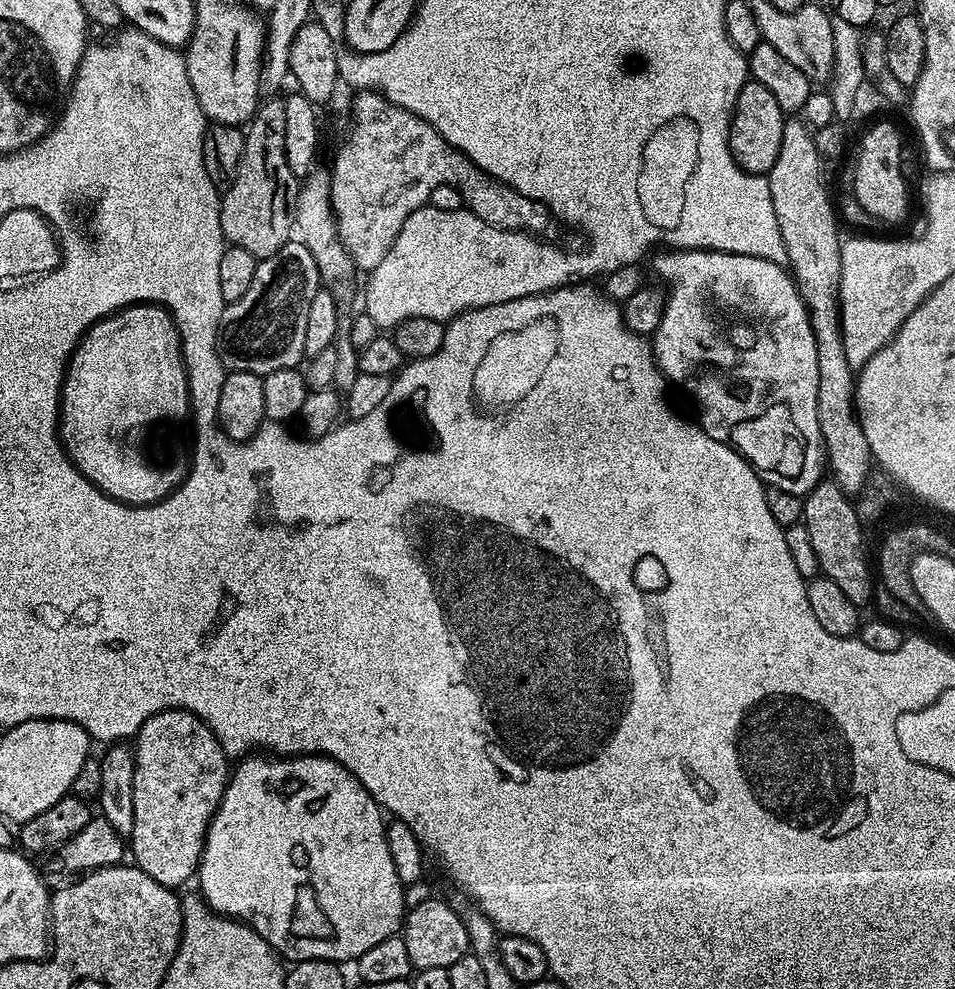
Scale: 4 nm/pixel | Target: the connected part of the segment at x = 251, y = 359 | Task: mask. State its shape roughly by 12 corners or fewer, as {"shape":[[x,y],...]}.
{"shape":[[289,239],[225,307],[228,372],[264,377],[305,359],[310,250]]}

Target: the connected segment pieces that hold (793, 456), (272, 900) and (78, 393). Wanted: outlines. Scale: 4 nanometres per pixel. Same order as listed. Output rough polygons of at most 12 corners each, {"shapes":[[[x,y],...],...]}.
{"shapes":[[[664,250],[650,337],[769,488],[826,472],[818,346],[784,264]],[[328,756],[231,769],[198,892],[288,962],[401,931],[385,813]],[[171,312],[92,325],[58,432],[122,504],[190,475],[188,371]]]}

